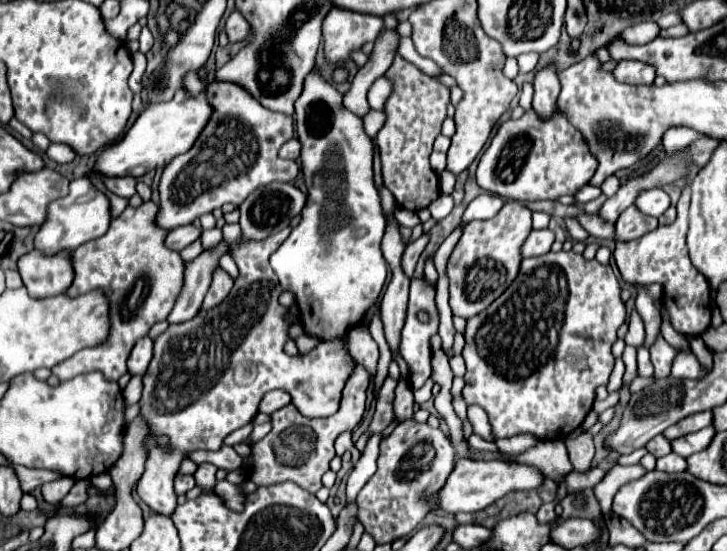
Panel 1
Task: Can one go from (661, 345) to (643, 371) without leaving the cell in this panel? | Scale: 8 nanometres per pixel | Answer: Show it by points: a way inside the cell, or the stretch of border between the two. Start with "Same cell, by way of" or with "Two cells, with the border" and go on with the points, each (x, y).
Two cells, with the border (649, 348), (651, 362), (655, 369), (654, 376)

